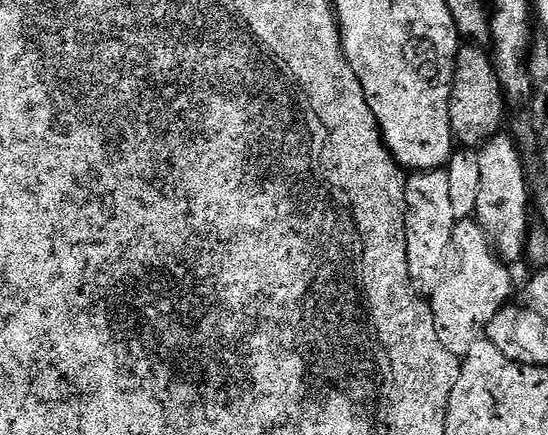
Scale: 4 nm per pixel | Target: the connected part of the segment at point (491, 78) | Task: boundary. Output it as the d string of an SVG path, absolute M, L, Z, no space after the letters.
M475 44L461 45L456 57L454 80L452 81L452 103L450 124L455 141L464 148L479 148L486 140L501 133L504 122L506 95L500 87L496 64L485 47Z

